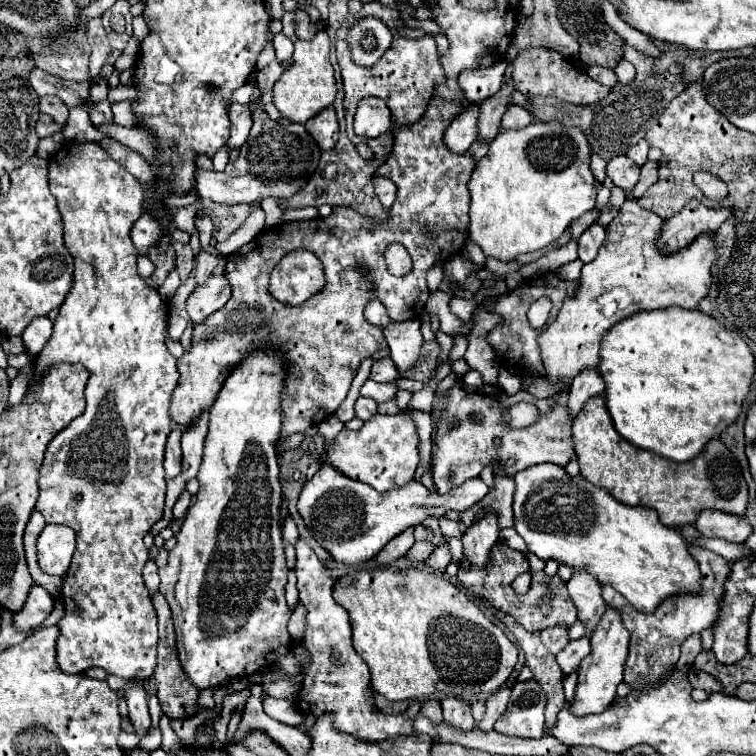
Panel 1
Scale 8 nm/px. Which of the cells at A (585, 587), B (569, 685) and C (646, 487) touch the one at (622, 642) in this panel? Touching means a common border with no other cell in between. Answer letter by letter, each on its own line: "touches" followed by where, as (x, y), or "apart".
A: touches (598, 621)
B: touches (575, 688)
C: apart

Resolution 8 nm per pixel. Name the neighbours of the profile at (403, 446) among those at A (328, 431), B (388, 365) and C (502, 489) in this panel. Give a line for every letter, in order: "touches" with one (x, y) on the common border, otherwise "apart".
A: touches (334, 439)
B: apart
C: apart

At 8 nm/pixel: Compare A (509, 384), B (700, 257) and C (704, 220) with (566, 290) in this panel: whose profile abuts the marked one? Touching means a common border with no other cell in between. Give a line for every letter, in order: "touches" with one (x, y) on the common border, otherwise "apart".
A: touches (511, 367)
B: touches (540, 354)
C: apart

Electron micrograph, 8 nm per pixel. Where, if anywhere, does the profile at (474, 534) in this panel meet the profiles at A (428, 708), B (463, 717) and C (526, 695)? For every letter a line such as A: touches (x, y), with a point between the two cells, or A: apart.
A: apart
B: apart
C: apart

